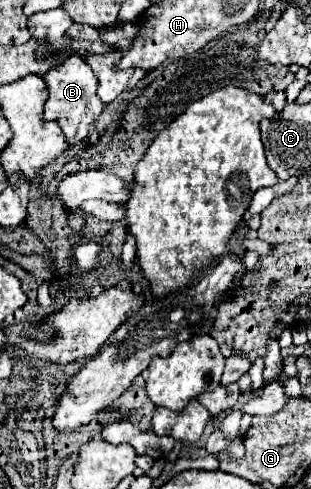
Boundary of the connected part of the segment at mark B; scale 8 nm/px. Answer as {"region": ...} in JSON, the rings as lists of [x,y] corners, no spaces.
{"region":[[[68,55],[62,61],[56,57],[52,61],[50,71],[44,73],[44,81],[50,91],[50,97],[44,107],[44,119],[58,121],[68,143],[78,143],[78,141],[86,143],[88,133],[90,133],[90,123],[94,123],[98,119],[100,111],[104,109],[104,103],[96,95],[98,79],[94,77],[92,69],[84,63],[84,59],[80,55]]]}

